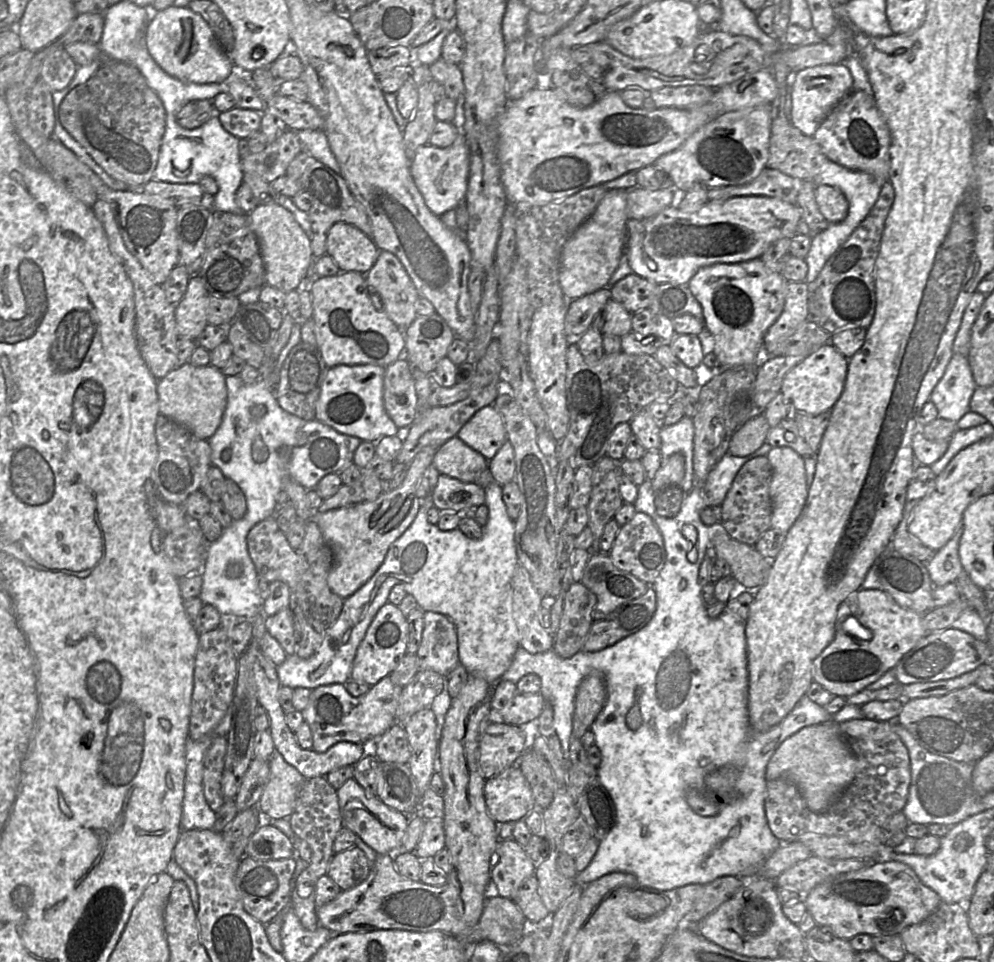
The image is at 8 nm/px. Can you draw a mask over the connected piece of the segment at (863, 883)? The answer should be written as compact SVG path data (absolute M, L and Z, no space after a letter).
M893 860L872 862L861 870L831 877L802 900L817 926L845 940L858 934L900 935L907 927L925 920L942 903L909 866Z

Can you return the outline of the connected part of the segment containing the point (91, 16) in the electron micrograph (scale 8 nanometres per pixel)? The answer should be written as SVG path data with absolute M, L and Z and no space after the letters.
M84 13L76 16L67 31L48 46L83 42L98 44L104 27L104 15L101 13Z

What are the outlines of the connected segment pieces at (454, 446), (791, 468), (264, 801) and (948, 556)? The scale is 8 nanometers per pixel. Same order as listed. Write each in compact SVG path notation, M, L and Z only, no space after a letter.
M454 436L437 449L432 465L440 474L462 482L475 482L488 468L488 462L482 454L468 446L458 436Z
M772 447L766 456L772 467L769 485L772 501L771 528L787 533L800 515L808 496L804 458L788 447Z
M277 750L271 754L269 766L269 781L260 797L258 809L265 818L289 818L306 779Z
M961 523L949 541L941 549L935 551L926 563L929 577L935 587L955 582L964 570L958 554L962 533L963 526Z

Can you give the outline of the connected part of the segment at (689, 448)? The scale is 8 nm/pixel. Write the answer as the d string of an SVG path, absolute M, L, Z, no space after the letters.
M684 415L677 423L662 427L660 430L661 446L659 453L665 459L675 453L685 458L685 475L679 487L689 492L695 485L693 469L694 424L692 418Z

